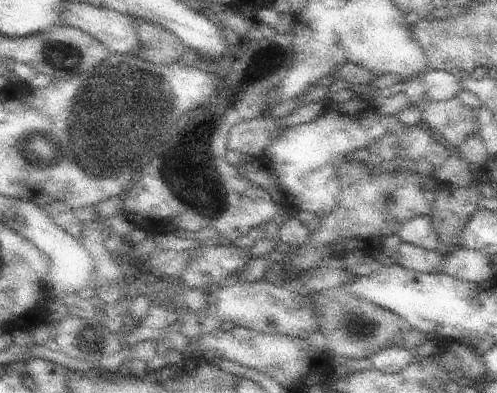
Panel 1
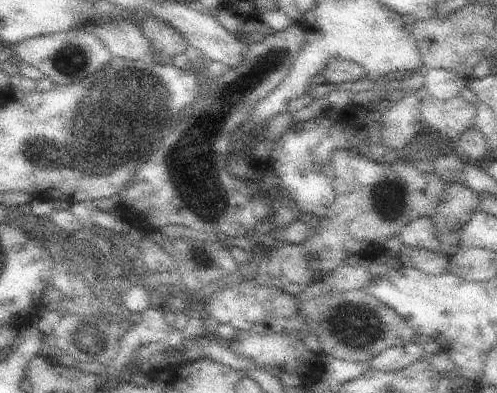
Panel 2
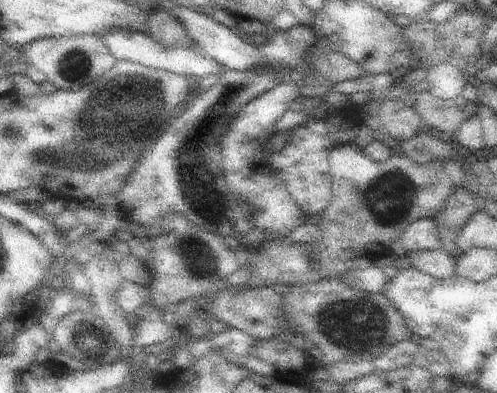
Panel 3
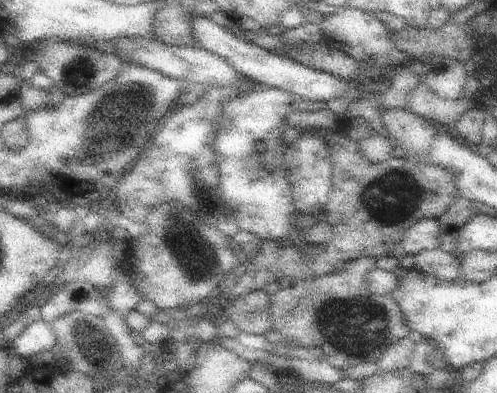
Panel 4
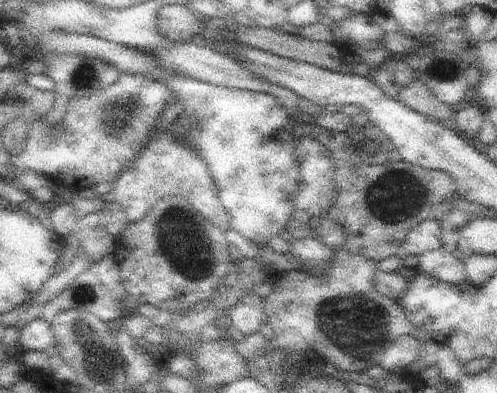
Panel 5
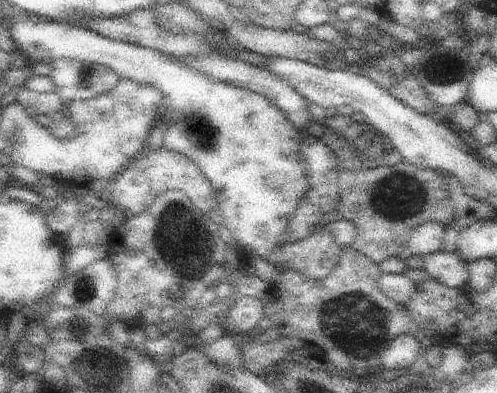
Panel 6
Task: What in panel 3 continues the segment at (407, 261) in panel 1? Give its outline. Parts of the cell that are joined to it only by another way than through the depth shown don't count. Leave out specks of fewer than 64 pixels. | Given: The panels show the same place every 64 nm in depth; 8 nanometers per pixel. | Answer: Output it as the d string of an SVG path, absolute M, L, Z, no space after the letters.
M441 248L409 252L405 258L409 260L411 268L415 268L415 270L419 270L419 272L435 278L435 280L445 280L445 278L455 276L457 260Z

